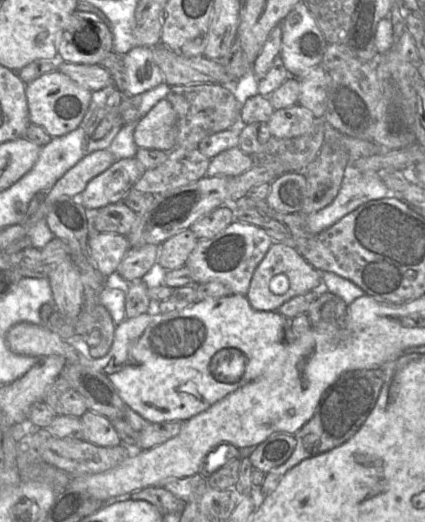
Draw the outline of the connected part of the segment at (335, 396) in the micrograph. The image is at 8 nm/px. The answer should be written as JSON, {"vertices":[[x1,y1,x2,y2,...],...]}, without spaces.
{"vertices":[[383,368,361,369,343,373,322,394,313,417,295,433,296,445,291,456,280,466,270,470,255,494,270,494,284,474,305,459,340,446,353,437,365,422,380,394,384,382]]}

